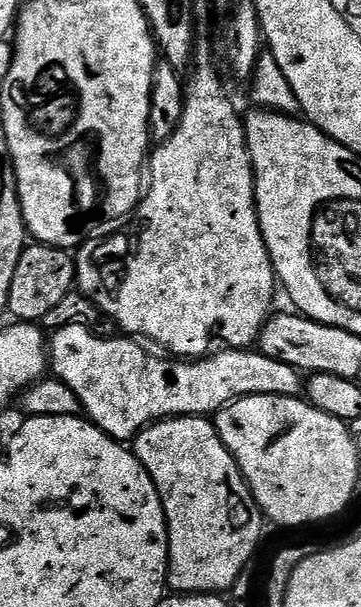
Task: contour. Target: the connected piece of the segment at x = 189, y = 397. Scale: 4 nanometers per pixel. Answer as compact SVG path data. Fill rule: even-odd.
M86 326L57 328L50 336L55 379L73 391L87 419L113 440L135 441L143 428L173 416L207 417L244 396L299 397L306 388L297 368L274 362L259 350L216 350L189 362L184 358L159 360L143 346L132 338L95 336Z

